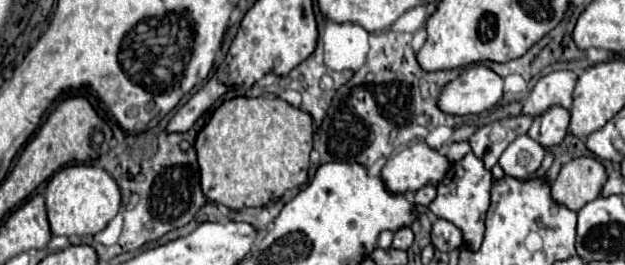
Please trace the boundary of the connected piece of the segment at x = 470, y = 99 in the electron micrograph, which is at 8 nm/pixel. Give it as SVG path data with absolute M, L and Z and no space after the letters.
M469 67L457 79L449 81L437 99L437 107L449 115L481 113L491 109L503 95L503 79L491 69Z

